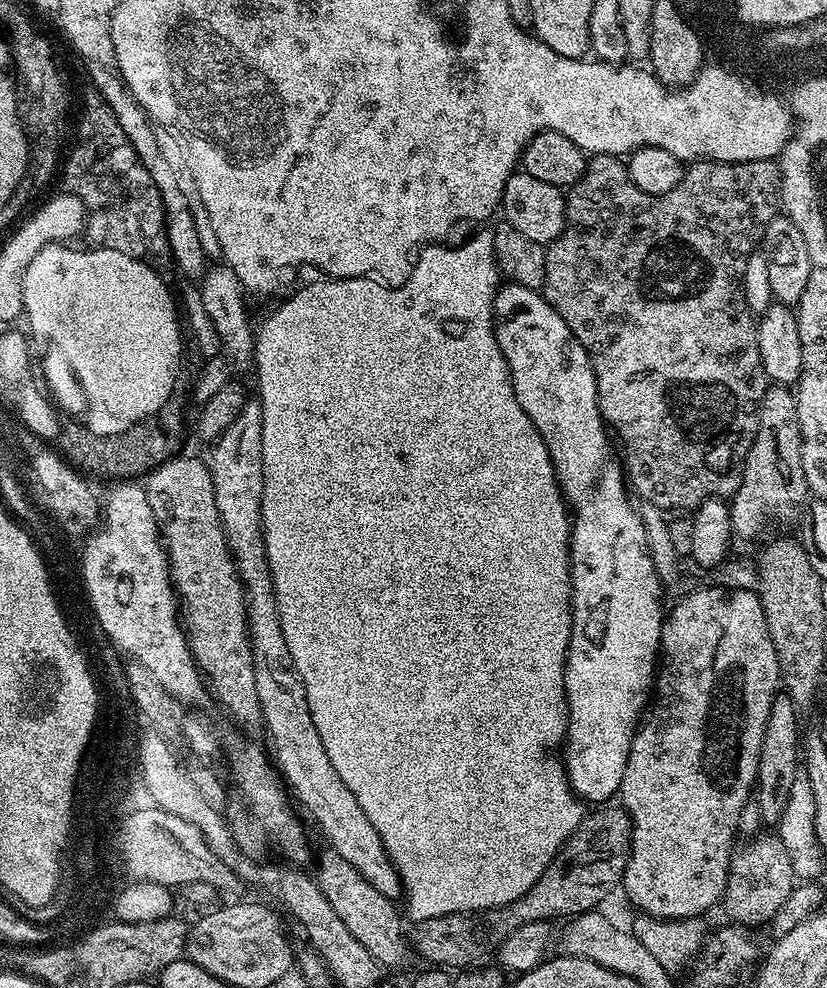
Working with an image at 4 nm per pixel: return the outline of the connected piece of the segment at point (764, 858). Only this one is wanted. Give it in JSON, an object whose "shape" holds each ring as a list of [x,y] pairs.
{"shape":[[[764,835],[749,839],[746,842],[748,844],[733,851],[728,867],[728,885],[724,887],[722,908],[728,911],[732,919],[729,921],[741,927],[755,928],[760,924],[771,923],[796,885],[796,875],[785,844],[779,835]]]}

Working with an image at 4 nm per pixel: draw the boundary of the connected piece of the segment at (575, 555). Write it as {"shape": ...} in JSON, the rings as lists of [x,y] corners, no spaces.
{"shape":[[[505,283],[497,287],[492,310],[496,341],[508,363],[518,406],[526,410],[530,422],[534,422],[542,434],[542,442],[546,442],[546,450],[556,471],[556,480],[571,512],[572,537],[568,539],[568,561],[572,575],[572,629],[564,667],[568,734],[564,738],[562,755],[573,792],[581,801],[600,806],[611,801],[608,799],[611,796],[613,799],[620,791],[632,738],[654,692],[660,631],[664,629],[666,615],[665,609],[660,609],[662,585],[656,565],[648,553],[643,518],[637,505],[632,505],[633,497],[626,483],[625,469],[617,457],[617,461],[612,457],[612,448],[608,445],[610,432],[600,415],[596,379],[586,350],[576,341],[570,326],[562,322],[558,310],[554,310],[554,306],[550,306],[550,302],[537,290]]]}

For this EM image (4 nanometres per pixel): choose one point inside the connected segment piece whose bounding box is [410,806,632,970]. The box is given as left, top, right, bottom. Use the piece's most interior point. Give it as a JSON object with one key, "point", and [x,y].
{"point":[591,864]}

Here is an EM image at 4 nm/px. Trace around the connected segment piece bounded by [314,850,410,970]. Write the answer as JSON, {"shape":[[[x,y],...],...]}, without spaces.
{"shape":[[[325,850],[320,856],[320,865],[314,871],[314,879],[326,901],[334,908],[338,917],[346,924],[350,933],[358,940],[385,969],[400,968],[410,956],[410,944],[400,937],[400,916],[396,913],[393,897],[378,894],[342,854]]]}

